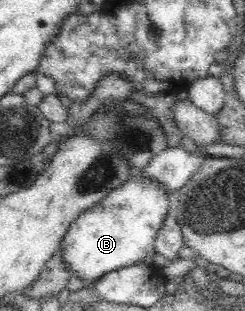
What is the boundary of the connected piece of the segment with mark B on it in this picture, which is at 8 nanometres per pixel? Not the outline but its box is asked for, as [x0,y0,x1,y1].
[60,176,168,285]

